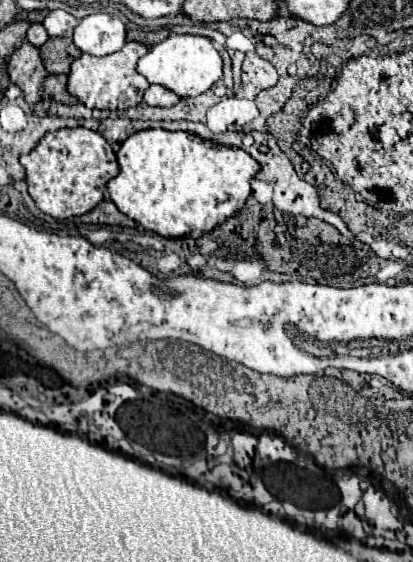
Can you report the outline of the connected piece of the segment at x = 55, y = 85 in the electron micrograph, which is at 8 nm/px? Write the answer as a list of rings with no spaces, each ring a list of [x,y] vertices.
[[[50,74],[50,76],[46,78],[46,82],[44,82],[44,90],[46,90],[46,94],[50,94],[50,98],[56,100],[56,102],[62,102],[62,104],[76,104],[76,102],[78,102],[78,100],[76,100],[72,94],[68,94],[68,90],[66,90],[66,76],[64,76],[64,74]]]

